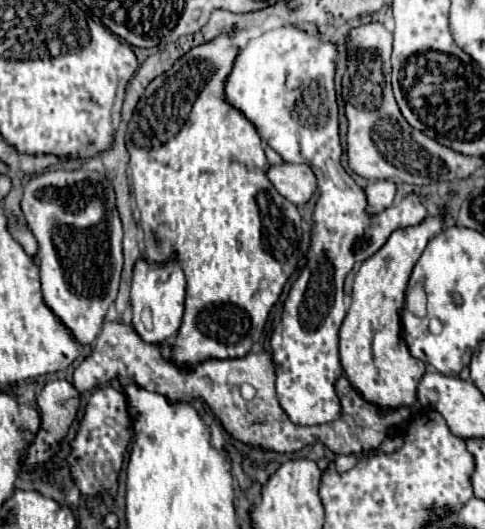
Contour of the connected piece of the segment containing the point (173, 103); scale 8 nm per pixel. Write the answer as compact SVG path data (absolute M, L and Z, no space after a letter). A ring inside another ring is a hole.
M219 36L213 42L207 42L203 46L197 46L189 50L183 58L179 58L173 68L161 76L157 76L141 96L133 118L129 122L129 138L127 138L127 152L129 152L129 168L131 168L131 180L133 180L133 194L135 194L135 204L139 208L139 224L145 232L145 258L151 264L167 264L175 258L183 268L186 278L186 297L183 322L177 334L177 340L171 349L171 358L175 364L183 368L195 368L205 360L231 360L231 358L243 358L251 352L253 342L261 336L261 330L265 328L267 316L271 308L277 304L287 280L293 276L297 262L303 254L303 232L301 232L301 216L297 212L297 206L283 198L275 186L267 180L265 170L269 168L261 138L253 124L235 108L231 108L223 100L223 80L227 78L227 72L231 70L231 64L237 56L237 50L231 46L229 36Z

